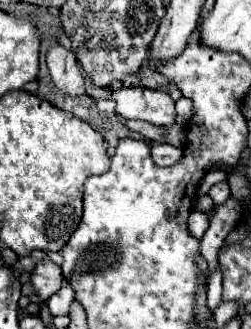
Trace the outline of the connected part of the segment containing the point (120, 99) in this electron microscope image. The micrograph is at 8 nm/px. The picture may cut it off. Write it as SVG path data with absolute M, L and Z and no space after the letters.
M120 87L110 93L110 99L116 101L116 113L124 119L142 119L160 127L174 125L174 101L166 91L148 87Z

